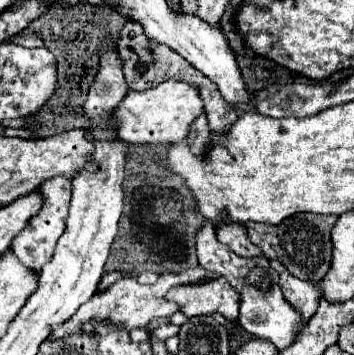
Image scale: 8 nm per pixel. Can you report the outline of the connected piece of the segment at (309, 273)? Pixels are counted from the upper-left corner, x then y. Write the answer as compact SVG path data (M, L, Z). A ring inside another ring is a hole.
M293 214L285 218L281 224L257 224L247 222L243 224L247 230L249 240L263 250L263 254L269 260L281 260L285 268L295 274L297 278L311 280L319 284L319 280L325 276L325 270L329 270L331 260L331 228L337 216L319 216L319 214Z

